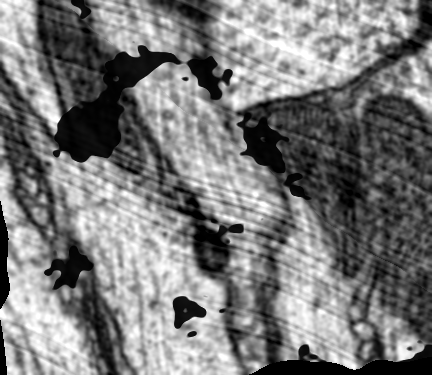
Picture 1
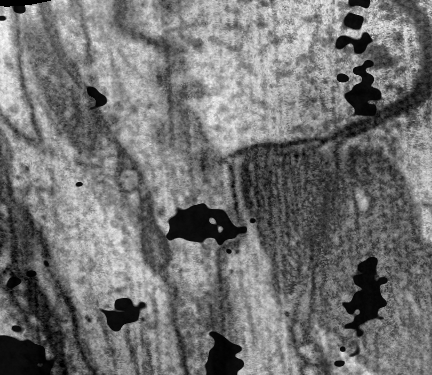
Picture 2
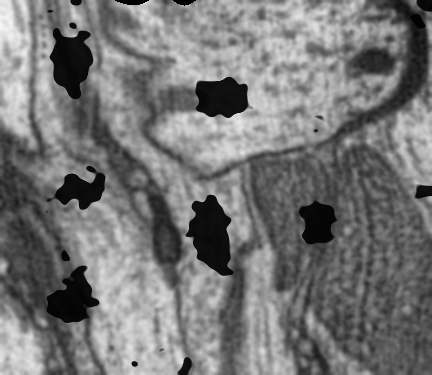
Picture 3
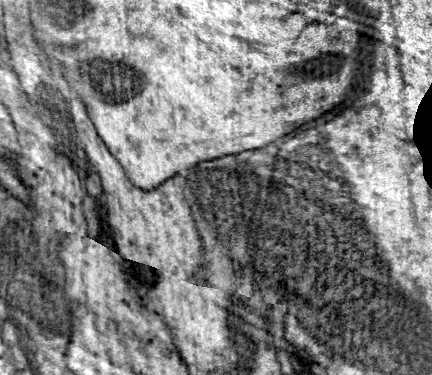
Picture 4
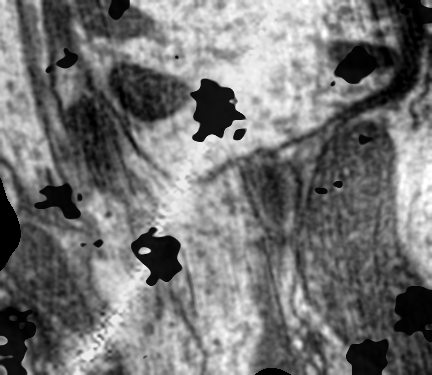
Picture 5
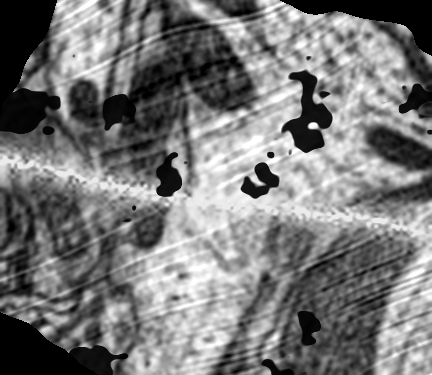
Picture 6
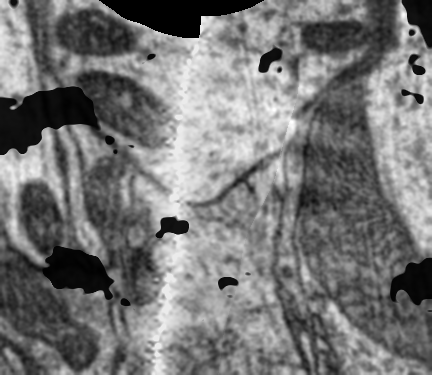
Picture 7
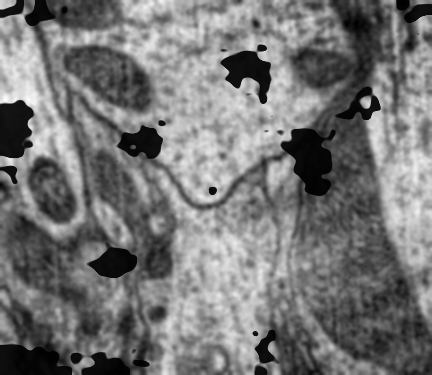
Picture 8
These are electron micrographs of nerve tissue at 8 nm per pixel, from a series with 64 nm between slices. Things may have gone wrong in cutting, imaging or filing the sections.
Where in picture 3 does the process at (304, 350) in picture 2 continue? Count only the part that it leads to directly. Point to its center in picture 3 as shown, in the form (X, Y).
(305, 346)

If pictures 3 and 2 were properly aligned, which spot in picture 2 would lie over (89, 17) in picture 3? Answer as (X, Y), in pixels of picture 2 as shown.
(82, 16)

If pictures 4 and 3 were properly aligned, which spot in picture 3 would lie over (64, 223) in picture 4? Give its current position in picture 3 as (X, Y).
(113, 224)

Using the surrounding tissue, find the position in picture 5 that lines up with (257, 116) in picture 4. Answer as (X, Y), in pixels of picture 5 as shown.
(314, 96)

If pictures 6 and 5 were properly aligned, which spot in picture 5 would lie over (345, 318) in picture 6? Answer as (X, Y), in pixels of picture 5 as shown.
(353, 233)

